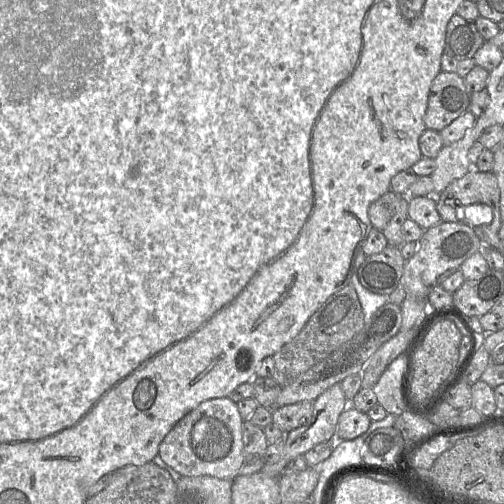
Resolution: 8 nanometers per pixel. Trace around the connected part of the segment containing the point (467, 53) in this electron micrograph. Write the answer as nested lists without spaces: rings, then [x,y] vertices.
[[[455,14],[450,19],[446,28],[444,53],[458,61],[473,58],[485,41],[478,32],[474,21],[466,21]]]

